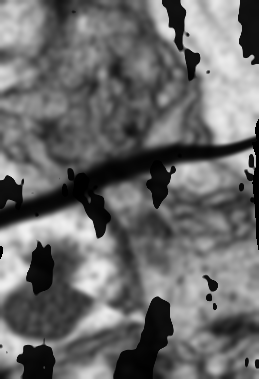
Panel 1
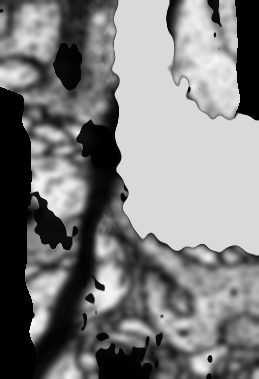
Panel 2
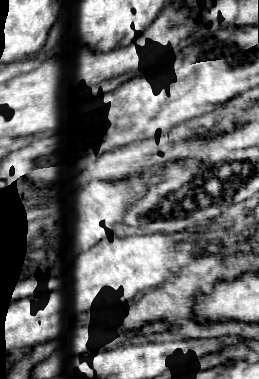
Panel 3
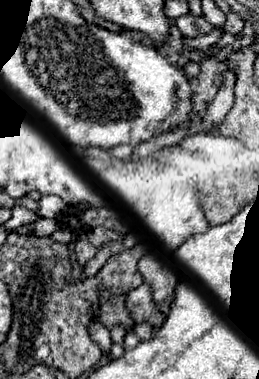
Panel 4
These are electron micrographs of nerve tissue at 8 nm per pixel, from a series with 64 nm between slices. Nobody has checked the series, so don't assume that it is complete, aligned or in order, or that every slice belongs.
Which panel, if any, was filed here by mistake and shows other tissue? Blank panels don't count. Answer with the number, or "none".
3

